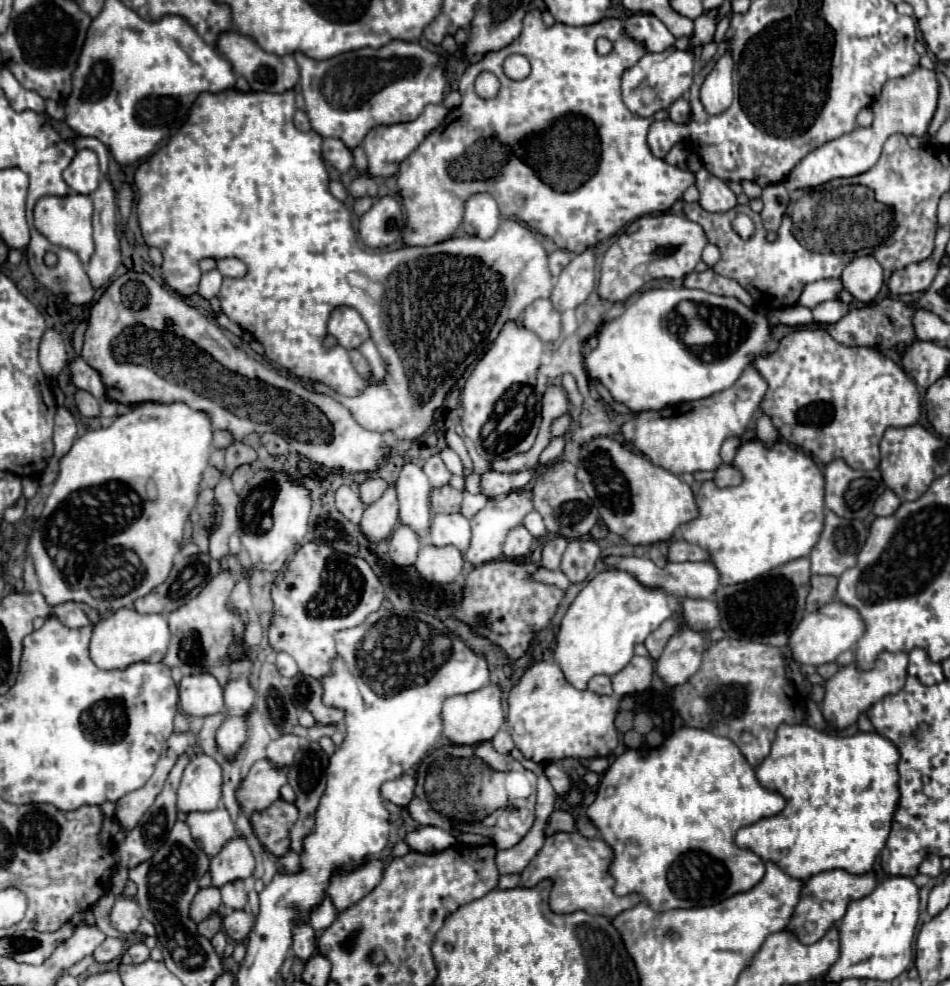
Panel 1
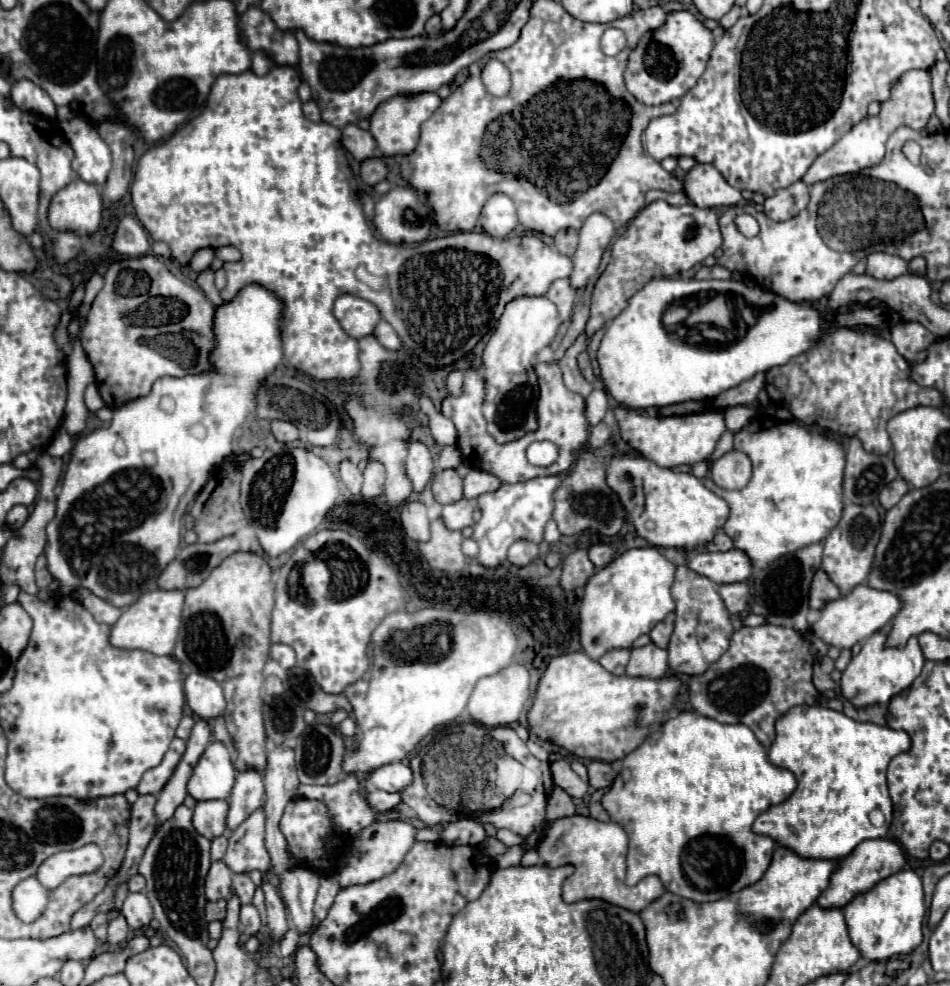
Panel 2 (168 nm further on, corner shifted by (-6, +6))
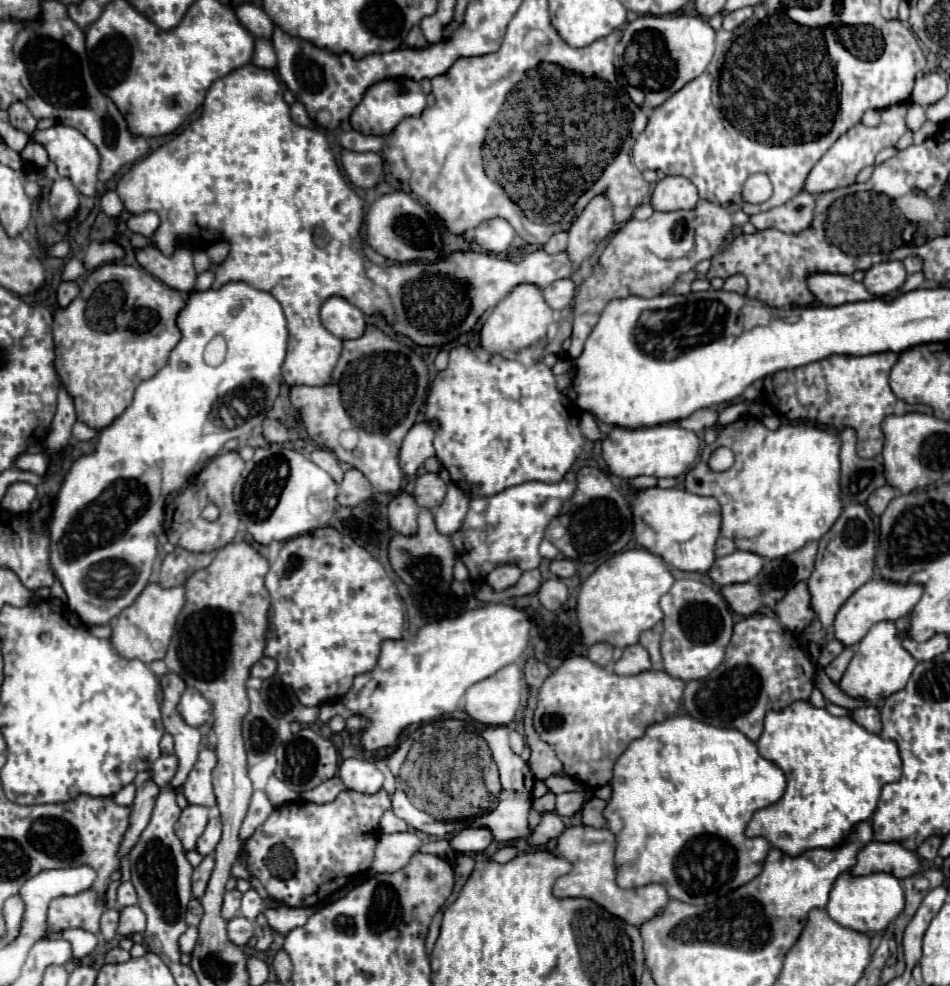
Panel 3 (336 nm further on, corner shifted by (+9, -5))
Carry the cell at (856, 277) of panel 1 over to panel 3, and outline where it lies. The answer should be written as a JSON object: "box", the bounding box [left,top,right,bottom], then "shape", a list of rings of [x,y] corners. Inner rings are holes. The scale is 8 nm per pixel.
{"box":[865,260,907,296],"shape":[[[901,260],[879,262],[865,272],[865,288],[873,296],[887,296],[901,290],[903,282],[907,280],[907,272]]]}

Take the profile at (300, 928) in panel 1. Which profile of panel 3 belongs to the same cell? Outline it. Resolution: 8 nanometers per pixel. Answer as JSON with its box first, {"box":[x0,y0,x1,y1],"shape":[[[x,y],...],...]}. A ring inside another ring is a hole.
{"box":[265,776,299,806],"shape":[[[275,776],[269,778],[269,782],[265,786],[265,792],[267,792],[269,800],[273,800],[275,806],[287,804],[287,802],[295,802],[299,798],[299,792],[293,792],[287,784],[283,784],[281,780],[277,780]]]}

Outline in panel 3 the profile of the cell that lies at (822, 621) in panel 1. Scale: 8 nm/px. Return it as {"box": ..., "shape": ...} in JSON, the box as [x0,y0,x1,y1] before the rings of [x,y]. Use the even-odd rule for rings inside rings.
{"box":[833,578,923,646],"shape":[[[873,578],[867,584],[863,584],[839,610],[833,630],[835,630],[835,638],[841,640],[845,646],[855,646],[861,642],[861,638],[869,632],[871,626],[875,626],[877,622],[883,620],[899,620],[903,616],[907,616],[915,604],[921,600],[923,596],[923,584],[901,584],[901,582],[893,582],[893,580],[885,580],[885,578]]]}

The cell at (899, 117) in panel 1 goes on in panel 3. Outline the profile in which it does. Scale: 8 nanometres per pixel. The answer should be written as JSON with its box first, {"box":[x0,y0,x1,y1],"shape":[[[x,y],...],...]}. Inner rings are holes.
{"box":[805,102,909,194],"shape":[[[901,102],[901,104],[893,104],[885,110],[881,110],[881,124],[877,128],[867,128],[863,124],[855,124],[853,128],[849,128],[831,148],[829,152],[815,164],[815,168],[811,170],[807,182],[805,182],[805,192],[813,192],[813,194],[821,194],[821,192],[829,192],[835,188],[843,188],[843,186],[851,186],[855,184],[857,174],[875,162],[875,156],[889,146],[895,146],[897,140],[907,132],[905,128],[905,112],[907,112],[909,104]]]}

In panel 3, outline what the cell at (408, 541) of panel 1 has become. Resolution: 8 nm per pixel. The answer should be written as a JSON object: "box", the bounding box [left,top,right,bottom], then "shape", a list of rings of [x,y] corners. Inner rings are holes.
{"box":[387,492,419,536],"shape":[[[407,492],[395,494],[387,506],[387,516],[389,516],[391,528],[405,536],[409,536],[417,530],[417,512],[419,512],[419,506],[415,504],[415,498]]]}

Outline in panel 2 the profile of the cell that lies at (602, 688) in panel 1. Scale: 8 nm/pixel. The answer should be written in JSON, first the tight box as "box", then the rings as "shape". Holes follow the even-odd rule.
{"box":[600,649,630,675],"shape":[[[614,649],[612,653],[606,653],[604,657],[600,657],[600,665],[612,673],[612,675],[624,675],[624,669],[626,669],[626,663],[628,663],[628,657],[630,657],[630,651],[624,651],[624,649]]]}

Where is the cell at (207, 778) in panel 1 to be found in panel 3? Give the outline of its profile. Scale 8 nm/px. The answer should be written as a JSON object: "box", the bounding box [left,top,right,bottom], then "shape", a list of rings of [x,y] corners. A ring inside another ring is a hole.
{"box":[183,748,217,806],"shape":[[[203,748],[199,752],[199,760],[189,772],[187,782],[183,784],[183,794],[187,796],[189,804],[215,806],[215,794],[211,786],[211,770],[215,768],[215,764],[217,764],[215,752],[209,748]]]}

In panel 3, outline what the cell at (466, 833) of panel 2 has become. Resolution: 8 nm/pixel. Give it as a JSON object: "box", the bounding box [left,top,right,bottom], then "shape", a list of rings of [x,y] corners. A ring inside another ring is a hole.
{"box":[449,828,493,854],"shape":[[[465,828],[461,834],[449,840],[457,854],[461,852],[481,852],[493,842],[489,828]]]}

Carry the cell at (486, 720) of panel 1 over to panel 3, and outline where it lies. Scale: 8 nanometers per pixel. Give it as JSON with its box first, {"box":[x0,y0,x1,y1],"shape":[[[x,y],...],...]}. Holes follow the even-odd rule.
{"box":[465,664,523,724],"shape":[[[517,664],[501,668],[499,672],[473,684],[465,692],[467,714],[479,724],[509,724],[519,708],[521,684],[523,680]]]}

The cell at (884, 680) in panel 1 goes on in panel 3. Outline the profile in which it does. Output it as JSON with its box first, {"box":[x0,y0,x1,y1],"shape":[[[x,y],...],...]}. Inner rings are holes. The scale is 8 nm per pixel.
{"box":[841,620,917,704],"shape":[[[885,620],[881,624],[875,624],[867,632],[867,636],[857,644],[855,656],[853,656],[845,676],[841,678],[841,690],[853,698],[865,698],[865,700],[877,704],[877,702],[885,700],[887,696],[891,696],[893,692],[905,688],[915,664],[917,664],[917,660],[901,646],[901,638],[895,628],[895,622]]]}

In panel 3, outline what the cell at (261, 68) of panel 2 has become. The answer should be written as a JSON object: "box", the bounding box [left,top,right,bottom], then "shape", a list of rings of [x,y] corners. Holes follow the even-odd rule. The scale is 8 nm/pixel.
{"box":[253,38,277,68],"shape":[[[257,38],[255,40],[253,64],[261,66],[261,68],[275,68],[277,66],[277,56],[275,56],[273,44],[267,38]]]}

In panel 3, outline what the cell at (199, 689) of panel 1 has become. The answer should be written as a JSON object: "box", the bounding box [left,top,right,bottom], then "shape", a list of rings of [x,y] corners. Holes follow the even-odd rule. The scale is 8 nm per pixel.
{"box":[177,688,211,726],"shape":[[[187,688],[177,704],[177,712],[185,720],[185,724],[201,726],[209,720],[211,704],[195,688]]]}

